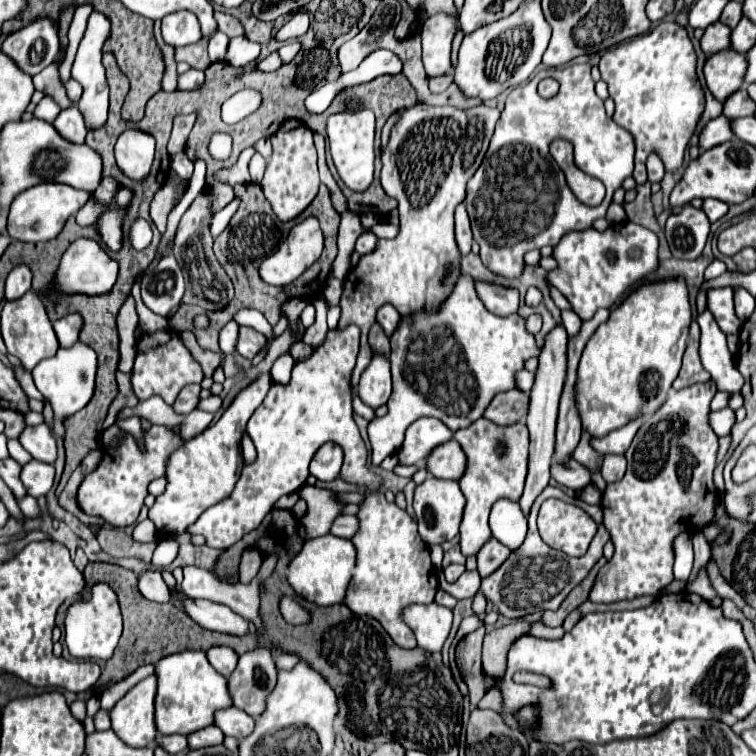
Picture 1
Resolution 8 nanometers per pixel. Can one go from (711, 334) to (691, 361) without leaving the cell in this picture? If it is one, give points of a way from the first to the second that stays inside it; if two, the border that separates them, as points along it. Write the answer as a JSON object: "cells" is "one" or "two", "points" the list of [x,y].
{"cells":"two","points":[[697,321],[699,331],[701,331],[701,338],[699,339],[700,360],[705,371],[710,373],[711,379]]}

